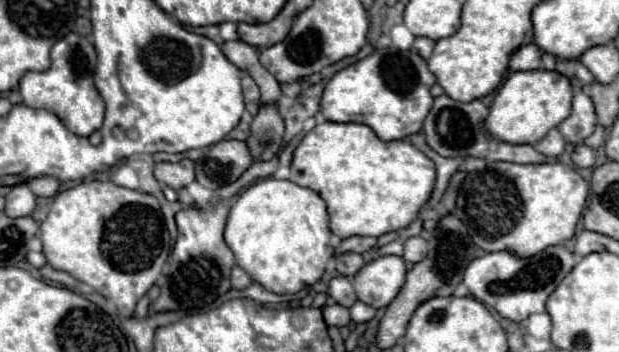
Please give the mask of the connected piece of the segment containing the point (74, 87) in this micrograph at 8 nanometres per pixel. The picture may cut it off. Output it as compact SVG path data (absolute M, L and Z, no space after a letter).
M68 33L52 47L50 59L52 59L52 65L48 71L42 71L42 73L28 71L20 79L18 89L20 89L22 101L28 107L38 107L38 109L42 107L56 113L72 133L80 137L88 137L90 133L100 129L104 119L104 101L98 89L94 87L94 69L96 69L94 45L90 43L90 39L82 35Z

